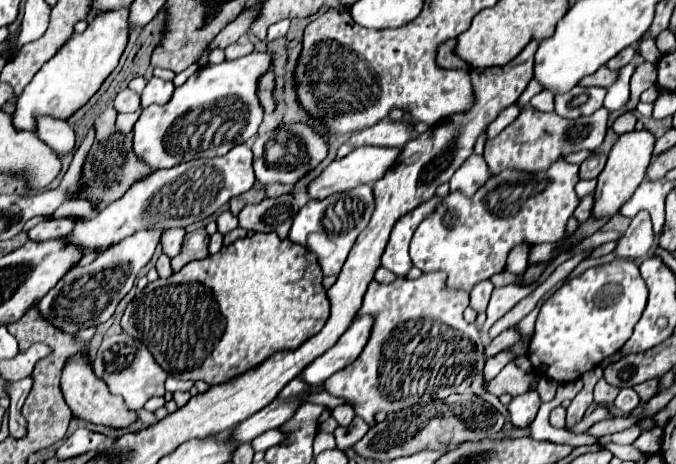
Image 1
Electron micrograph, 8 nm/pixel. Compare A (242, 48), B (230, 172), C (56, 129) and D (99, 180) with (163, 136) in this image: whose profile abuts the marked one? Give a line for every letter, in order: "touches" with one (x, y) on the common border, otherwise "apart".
A: touches (240, 57)
B: touches (203, 157)
C: apart
D: touches (137, 156)

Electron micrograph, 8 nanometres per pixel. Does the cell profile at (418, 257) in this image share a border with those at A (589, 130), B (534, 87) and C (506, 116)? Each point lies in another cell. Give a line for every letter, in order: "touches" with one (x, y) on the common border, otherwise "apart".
A: touches (525, 170)
B: apart
C: apart

